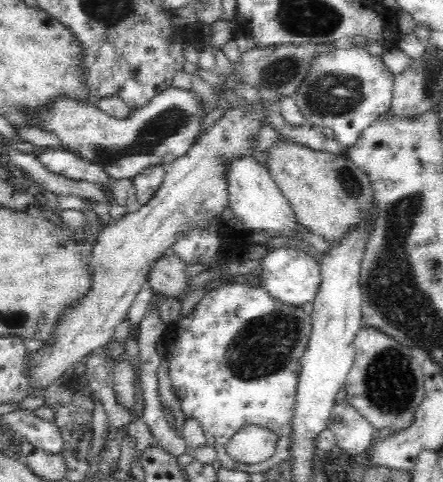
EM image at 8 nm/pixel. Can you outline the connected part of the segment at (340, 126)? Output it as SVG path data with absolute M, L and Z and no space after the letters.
M362 46L357 48L341 48L340 50L334 50L334 52L330 52L330 54L326 54L326 56L320 56L318 60L316 60L316 64L312 66L312 70L310 70L310 74L300 83L300 86L294 92L295 103L298 105L300 112L304 115L304 118L307 123L317 128L330 128L334 131L335 140L344 148L348 148L354 145L359 138L359 135L370 125L372 125L375 120L378 120L382 114L389 112L389 108L391 107L392 100L392 91L393 91L393 82L394 75L388 68L385 66L383 62L383 58L373 58Z

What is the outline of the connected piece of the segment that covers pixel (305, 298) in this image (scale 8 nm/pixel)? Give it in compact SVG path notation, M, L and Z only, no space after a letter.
M274 248L262 258L261 269L257 272L254 283L266 291L270 298L284 304L285 307L300 308L306 302L313 302L321 284L321 266L306 249Z

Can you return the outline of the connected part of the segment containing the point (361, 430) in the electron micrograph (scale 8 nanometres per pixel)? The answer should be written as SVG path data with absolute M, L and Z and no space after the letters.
M348 401L335 403L331 410L331 420L328 428L335 434L335 441L338 447L347 452L352 459L363 456L366 450L376 438L376 430Z

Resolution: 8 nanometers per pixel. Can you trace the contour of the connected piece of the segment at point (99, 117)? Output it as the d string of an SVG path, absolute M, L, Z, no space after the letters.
M168 87L154 96L146 106L133 111L122 120L112 118L94 102L76 103L68 97L56 99L37 121L56 135L66 150L99 164L114 179L132 179L145 168L172 164L196 144L208 108L196 92Z

